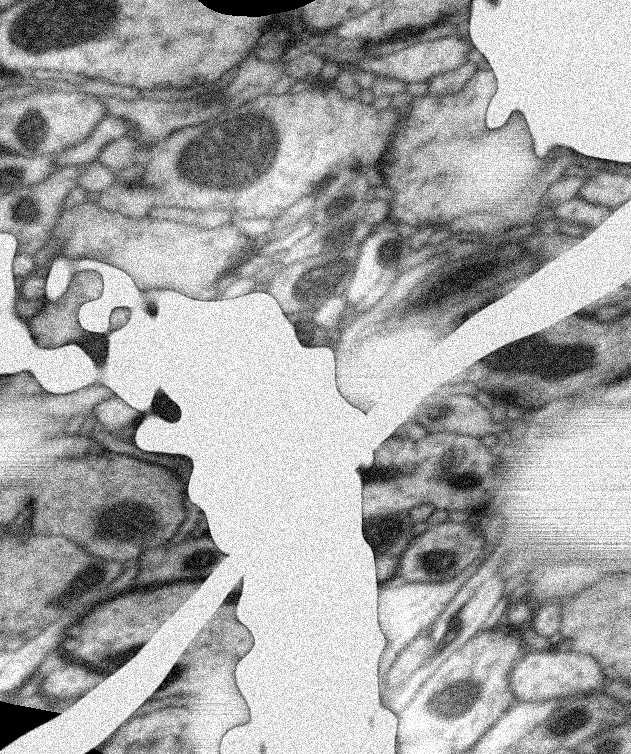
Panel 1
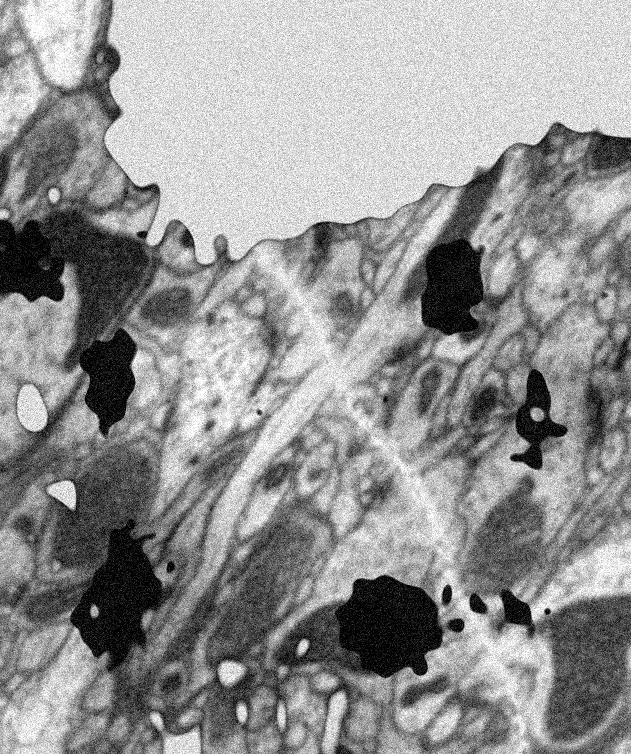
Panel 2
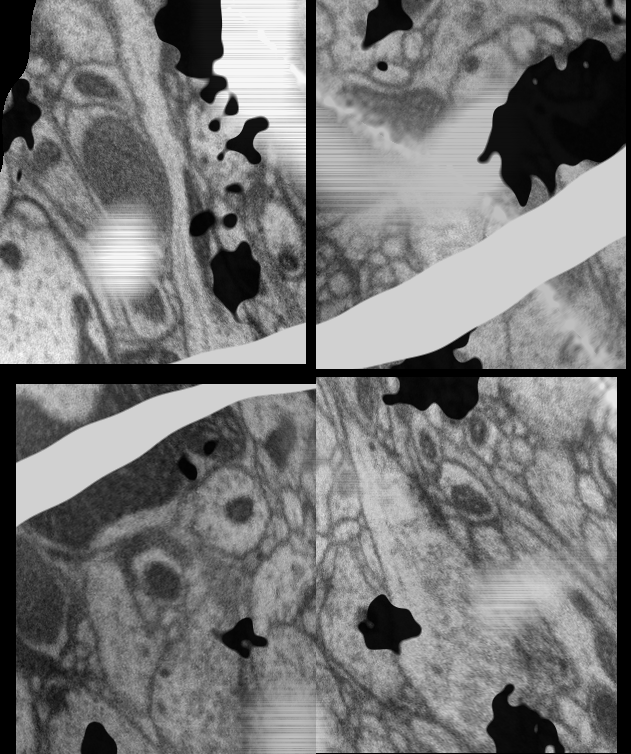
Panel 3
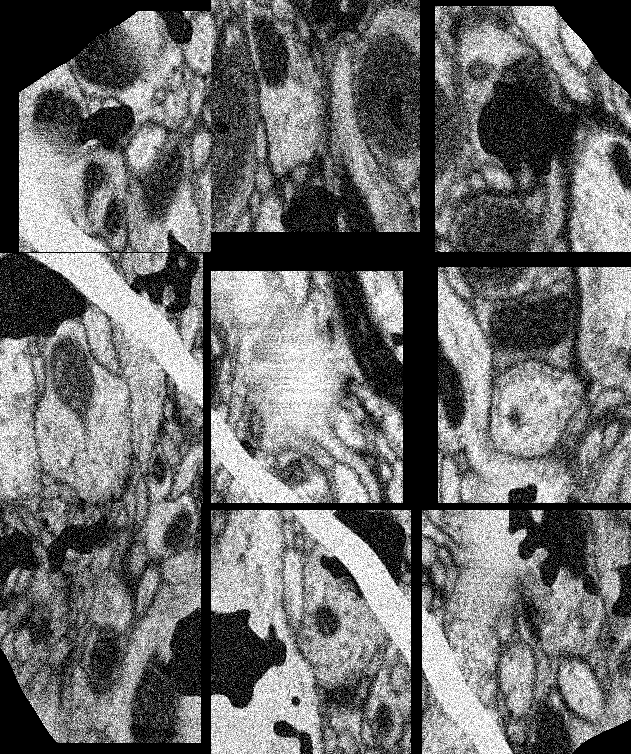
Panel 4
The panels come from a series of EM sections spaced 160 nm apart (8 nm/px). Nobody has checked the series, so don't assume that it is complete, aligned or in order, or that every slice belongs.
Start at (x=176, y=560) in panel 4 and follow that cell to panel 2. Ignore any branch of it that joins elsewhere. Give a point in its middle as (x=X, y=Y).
(x=501, y=271)

